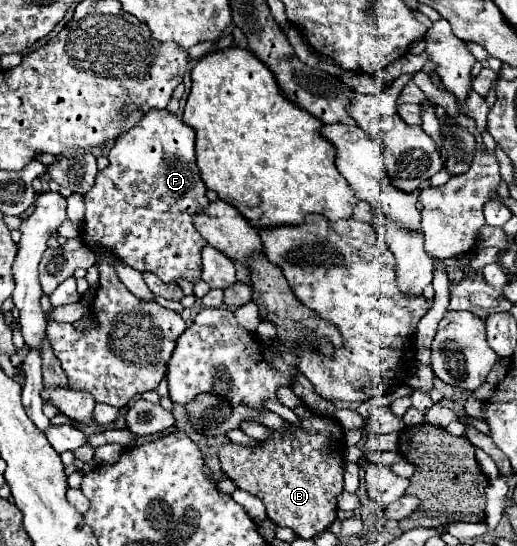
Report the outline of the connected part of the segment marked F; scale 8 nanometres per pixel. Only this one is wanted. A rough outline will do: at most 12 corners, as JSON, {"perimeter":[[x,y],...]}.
{"perimeter":[[166,110],[120,136],[80,237],[198,282],[210,200]]}

